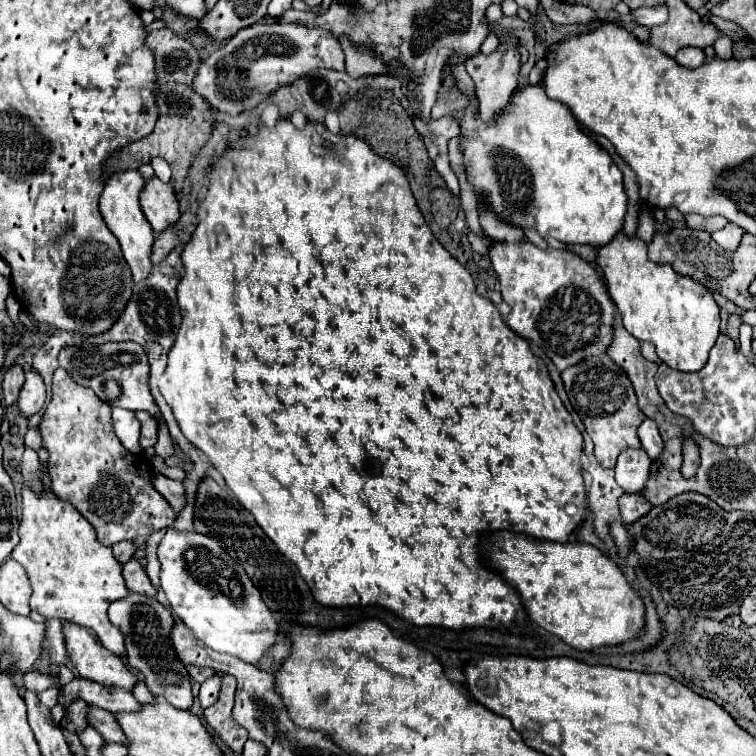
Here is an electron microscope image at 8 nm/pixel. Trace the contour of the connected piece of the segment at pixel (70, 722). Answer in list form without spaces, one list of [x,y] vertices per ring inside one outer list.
[[[81,699],[73,701],[69,707],[67,707],[67,715],[63,719],[63,727],[69,731],[69,733],[83,733],[83,729],[87,727],[87,719],[85,719],[85,703]]]

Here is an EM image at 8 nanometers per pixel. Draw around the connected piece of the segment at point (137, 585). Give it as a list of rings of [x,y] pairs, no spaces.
[[[131,559],[123,565],[123,579],[125,579],[129,591],[135,591],[135,593],[141,593],[147,597],[155,595],[155,589],[153,589],[153,585],[151,585],[151,581],[139,561]]]

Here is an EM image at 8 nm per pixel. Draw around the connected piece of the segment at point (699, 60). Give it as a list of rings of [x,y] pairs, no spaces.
[[[683,47],[675,55],[675,61],[683,67],[701,67],[705,63],[705,53],[699,47]]]

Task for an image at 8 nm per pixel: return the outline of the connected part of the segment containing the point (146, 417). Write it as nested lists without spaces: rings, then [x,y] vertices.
[[[137,411],[135,417],[141,421],[141,439],[139,439],[141,447],[143,449],[153,447],[157,441],[157,421],[147,411]]]

